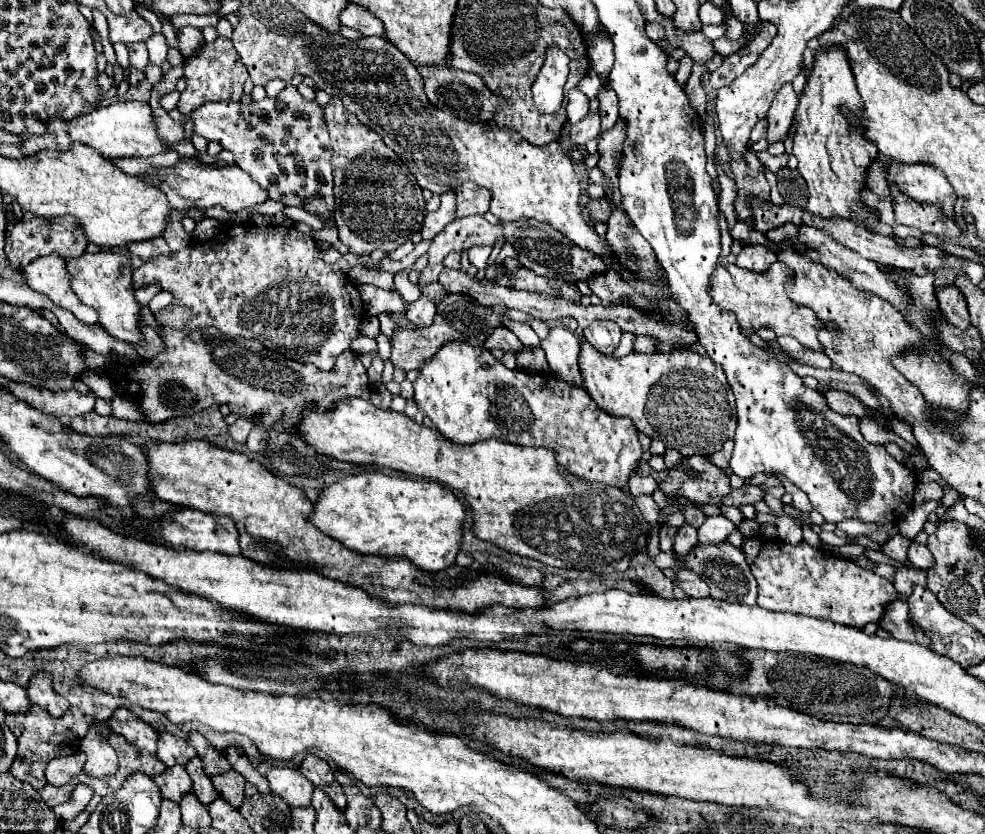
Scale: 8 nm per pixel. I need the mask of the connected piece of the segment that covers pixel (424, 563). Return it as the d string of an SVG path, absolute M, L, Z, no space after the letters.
M365 472L325 488L313 508L311 522L359 554L401 556L425 572L441 572L455 564L463 544L465 516L461 500L437 482Z

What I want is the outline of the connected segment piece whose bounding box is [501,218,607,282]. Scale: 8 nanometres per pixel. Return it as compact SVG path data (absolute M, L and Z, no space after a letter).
M523 218L521 224L507 224L505 222L505 224L501 224L501 230L503 230L505 242L515 248L519 262L525 268L533 270L535 274L575 282L575 280L585 280L593 272L603 272L607 268L603 258L591 254L589 250L577 248L577 244L573 244L569 238L565 238L565 234L555 230L553 226L541 226L539 220Z

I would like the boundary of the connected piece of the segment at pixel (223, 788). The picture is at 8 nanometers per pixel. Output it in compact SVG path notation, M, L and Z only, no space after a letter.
M223 772L221 776L211 778L213 786L217 788L217 792L233 806L239 808L245 796L245 780L239 776L239 772Z

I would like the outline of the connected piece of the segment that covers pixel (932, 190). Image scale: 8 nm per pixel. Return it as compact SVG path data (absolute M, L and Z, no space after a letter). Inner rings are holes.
M911 164L911 166L887 166L887 184L897 184L901 194L921 204L939 204L943 216L953 216L953 188L949 186L945 172L929 164Z

